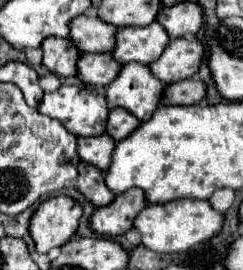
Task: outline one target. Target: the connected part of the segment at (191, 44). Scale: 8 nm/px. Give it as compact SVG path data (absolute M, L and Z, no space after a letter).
M197 38L171 40L159 60L149 64L149 70L163 84L187 80L199 70L203 52L203 44Z

